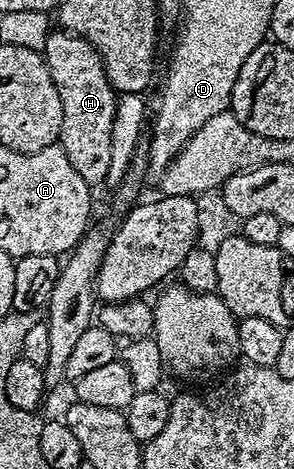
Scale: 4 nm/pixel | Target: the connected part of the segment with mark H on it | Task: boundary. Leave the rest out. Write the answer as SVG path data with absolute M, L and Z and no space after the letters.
M62 28L52 29L41 53L63 105L58 145L62 146L65 156L69 156L69 164L77 168L77 176L81 176L81 180L85 180L88 186L98 187L98 182L107 182L109 172L117 91L107 79L101 56L93 44L81 36L69 34Z

